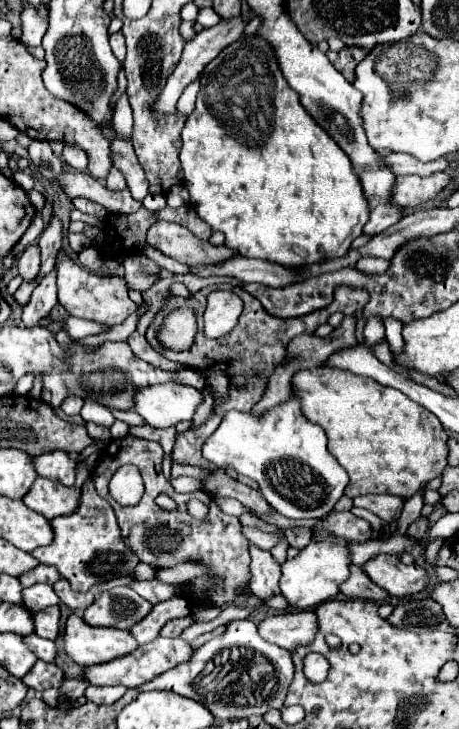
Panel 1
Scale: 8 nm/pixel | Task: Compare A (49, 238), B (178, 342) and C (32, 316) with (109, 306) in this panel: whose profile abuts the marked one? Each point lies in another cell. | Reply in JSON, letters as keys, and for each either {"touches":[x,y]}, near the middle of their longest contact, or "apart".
{"A":{"touches":[56,257]},"B":"apart","C":{"touches":[56,283]}}

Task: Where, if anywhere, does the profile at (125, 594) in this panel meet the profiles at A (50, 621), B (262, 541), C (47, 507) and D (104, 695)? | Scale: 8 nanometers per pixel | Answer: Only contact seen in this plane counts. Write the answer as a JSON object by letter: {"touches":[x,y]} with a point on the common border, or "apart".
{"A":"apart","B":"apart","C":"apart","D":"apart"}

